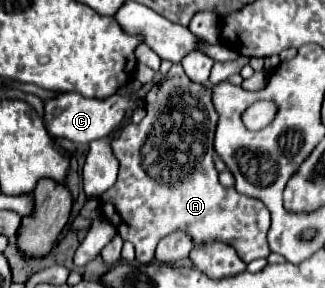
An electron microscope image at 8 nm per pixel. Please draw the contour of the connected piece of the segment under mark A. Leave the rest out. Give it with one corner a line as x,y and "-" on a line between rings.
175,64
165,80
145,96
145,112
147,114
139,124
127,124
121,134
111,140
111,150
119,160
119,178
107,192
97,198
103,218
119,230
123,242
131,242
135,246
137,262
151,262
157,242
175,230
187,230
197,244
211,240
227,242
235,248
245,264
255,258
267,258
267,208
261,200
237,194
235,188
221,186
219,174
215,170
213,136
219,114
213,108
211,88
189,80
183,68

